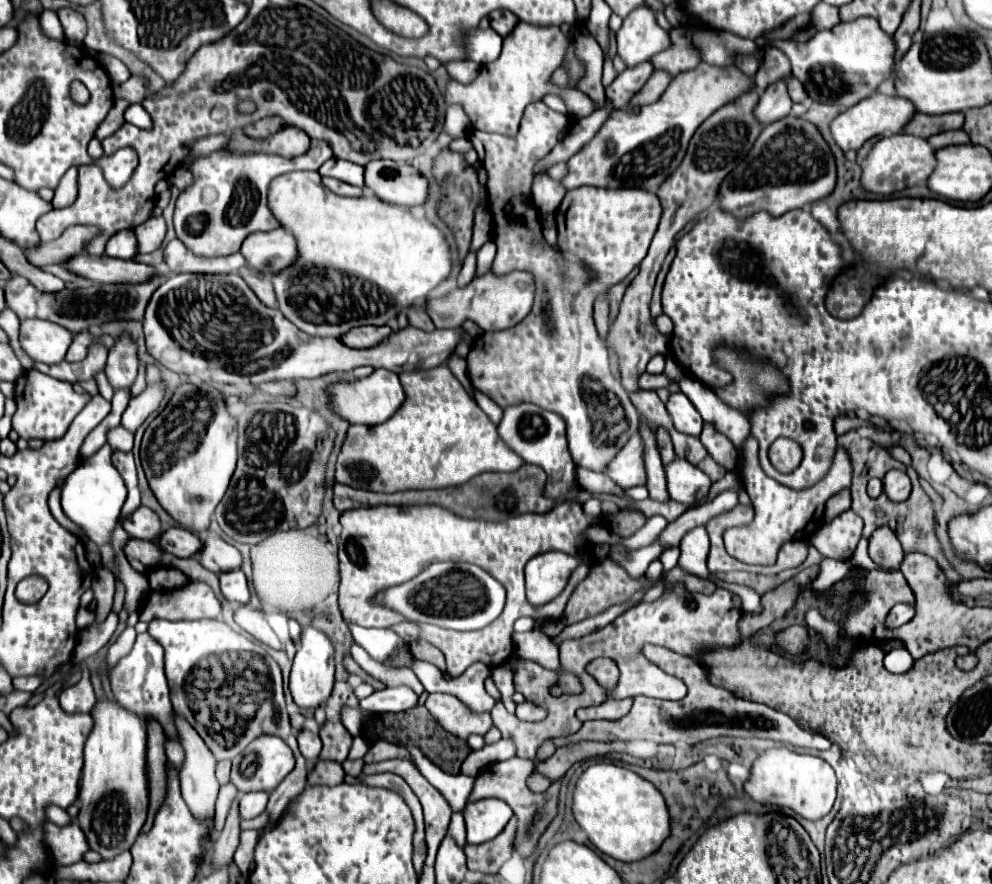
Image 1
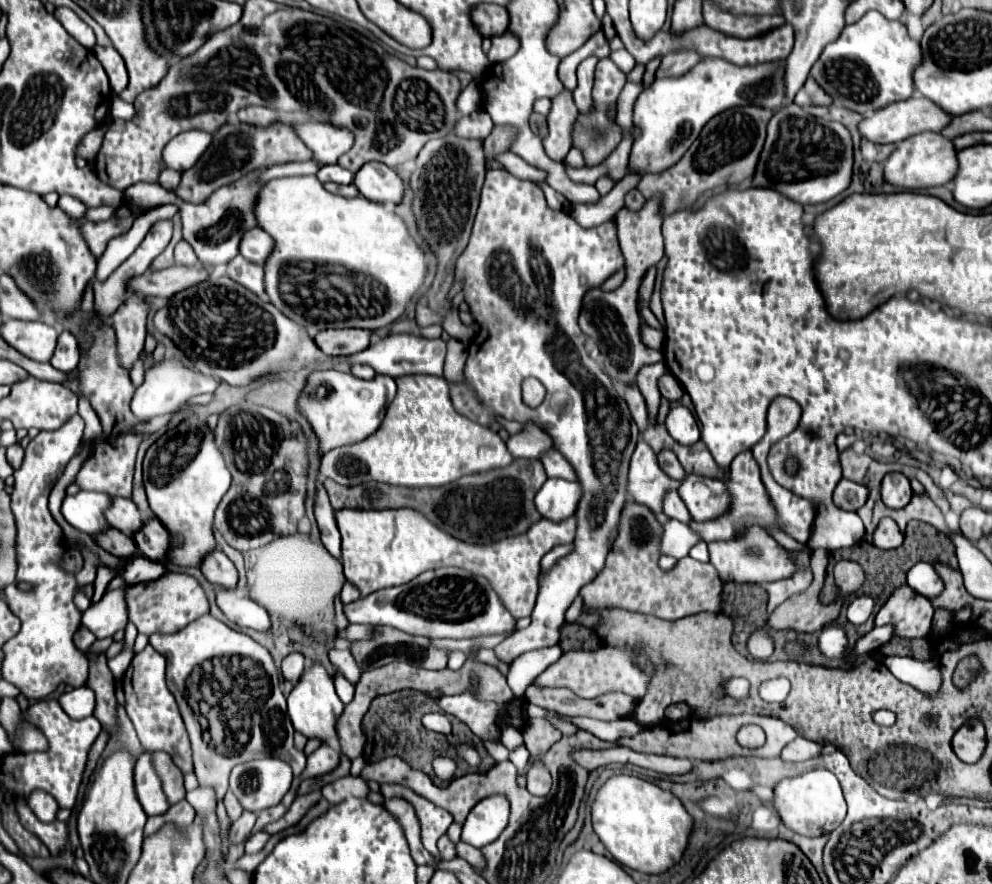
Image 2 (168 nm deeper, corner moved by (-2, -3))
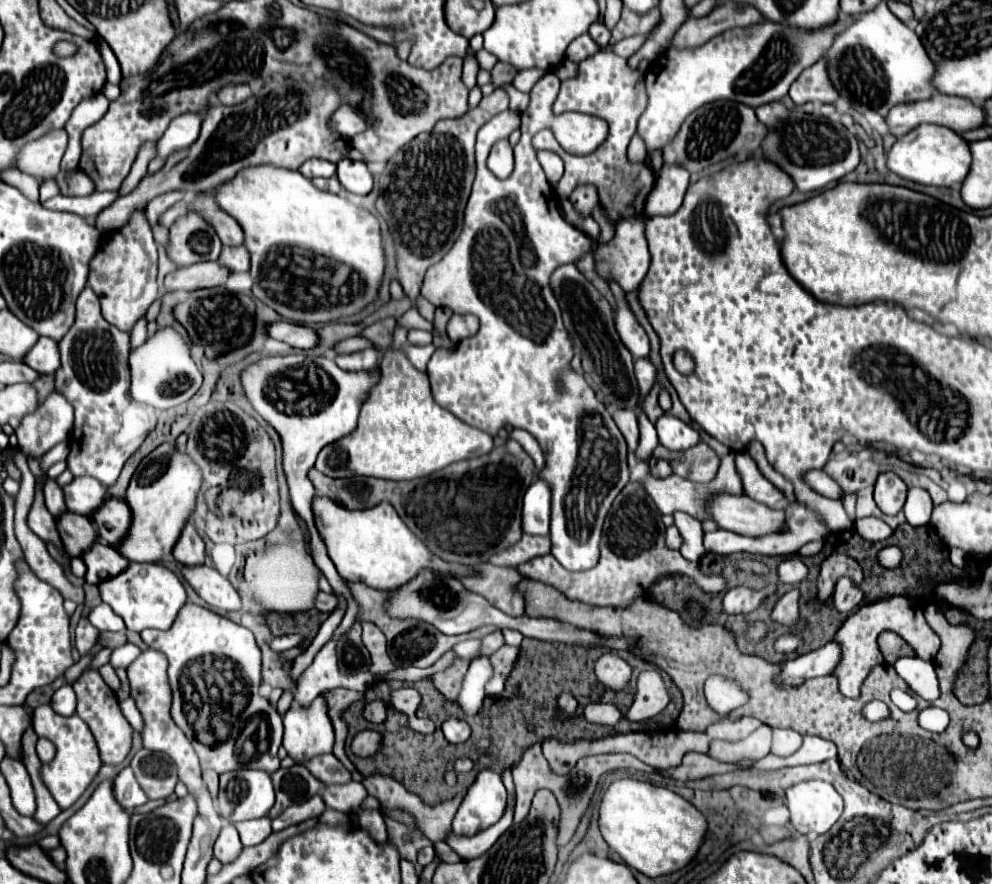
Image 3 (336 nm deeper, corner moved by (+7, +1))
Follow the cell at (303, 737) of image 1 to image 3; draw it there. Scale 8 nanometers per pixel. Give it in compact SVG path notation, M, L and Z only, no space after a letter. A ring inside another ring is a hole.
M321 754L313 756L311 760L305 760L303 764L313 776L321 778L323 784L343 784L345 780L351 780L349 770L343 768L343 764L333 754Z

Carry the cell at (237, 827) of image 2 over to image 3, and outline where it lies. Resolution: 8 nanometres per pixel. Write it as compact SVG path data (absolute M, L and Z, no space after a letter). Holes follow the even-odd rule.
M225 824L215 842L215 858L219 858L221 864L233 862L239 856L241 848L243 848L243 844L239 840L239 832L235 830L233 824Z

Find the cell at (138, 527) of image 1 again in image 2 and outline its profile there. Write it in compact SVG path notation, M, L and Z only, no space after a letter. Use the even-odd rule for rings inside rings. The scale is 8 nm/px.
M114 496L114 504L110 504L110 512L106 512L106 520L110 520L110 526L118 528L126 536L132 536L144 522L134 502L130 498L122 500L118 496Z

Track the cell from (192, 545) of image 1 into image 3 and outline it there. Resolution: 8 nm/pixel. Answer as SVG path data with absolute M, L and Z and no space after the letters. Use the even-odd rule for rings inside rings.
M111 498L109 504L105 504L101 512L97 512L97 516L91 516L91 520L97 520L97 528L101 528L101 542L117 546L129 534L133 514L127 502Z

